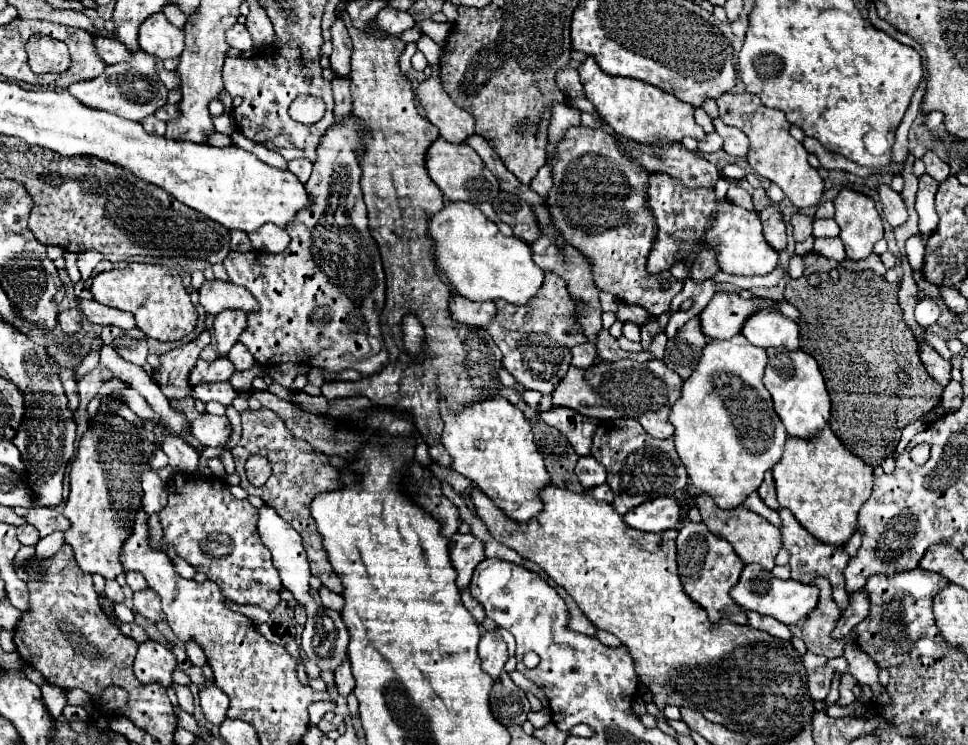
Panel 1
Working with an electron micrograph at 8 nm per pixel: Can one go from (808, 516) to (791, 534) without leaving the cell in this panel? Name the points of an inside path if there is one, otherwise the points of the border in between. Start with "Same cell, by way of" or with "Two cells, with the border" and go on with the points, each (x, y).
Two cells, with the border (781, 508), (789, 509), (800, 522), (800, 525), (810, 535), (822, 541), (822, 543), (827, 543), (834, 547), (843, 547)

